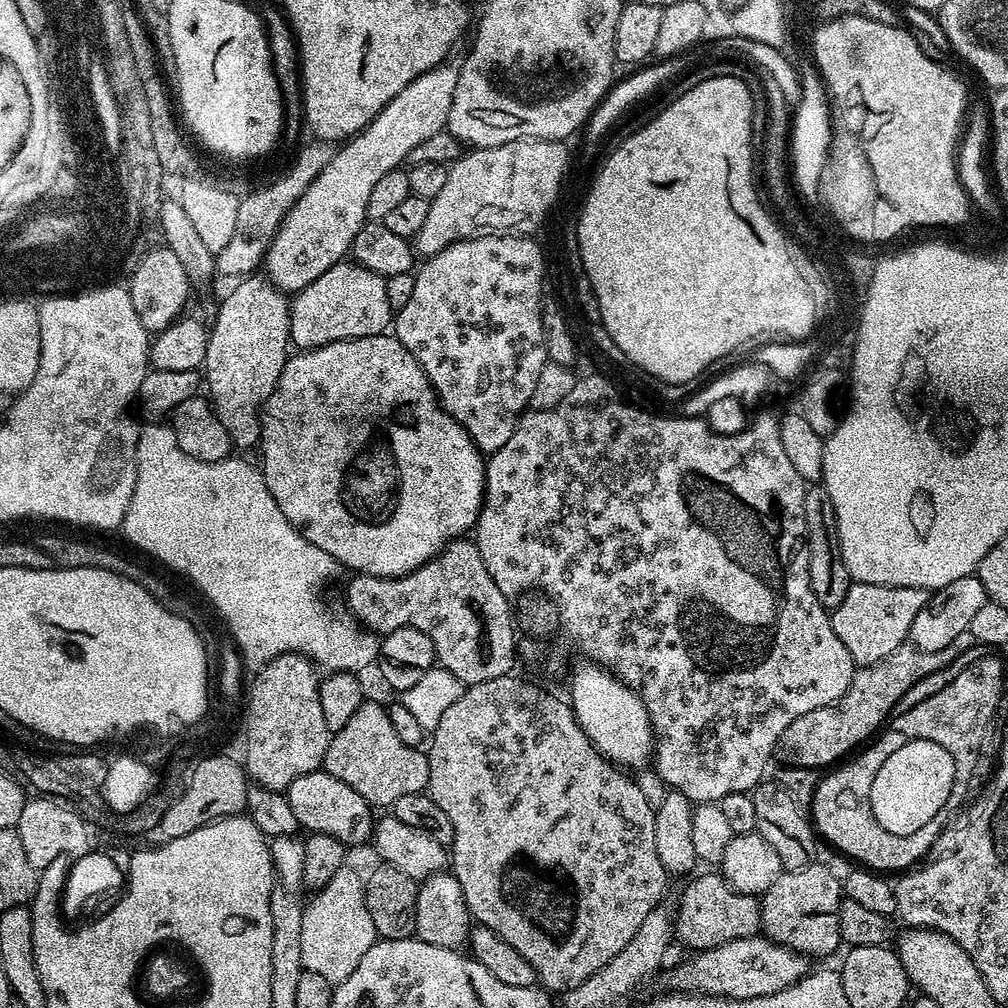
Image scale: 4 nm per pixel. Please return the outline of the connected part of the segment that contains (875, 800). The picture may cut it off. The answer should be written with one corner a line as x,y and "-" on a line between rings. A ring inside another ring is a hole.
909,740
896,747
894,754
882,762
878,774
874,774
870,786
872,813
890,834
914,834
914,830
922,830
922,826
935,821
953,786
954,758
934,742

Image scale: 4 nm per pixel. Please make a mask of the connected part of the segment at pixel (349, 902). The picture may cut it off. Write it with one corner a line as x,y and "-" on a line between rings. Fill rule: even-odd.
342,866
323,888
315,893
312,901
304,905
302,918
302,962
305,972
322,974
334,986
342,983
362,962
362,954
370,950
378,937
370,910
366,910
364,901
364,882
361,873
349,866

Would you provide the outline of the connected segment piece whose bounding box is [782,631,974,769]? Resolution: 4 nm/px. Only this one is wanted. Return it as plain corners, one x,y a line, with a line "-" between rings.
966,631
958,634
958,638
954,638
954,642
950,642
950,646
942,650
921,652
905,646
873,664
857,667
853,671
852,681
846,694
842,694
840,700
822,706
818,710
810,710
810,714
802,714
794,718
790,726
786,726
782,737
782,748
792,755
794,763
801,764
804,768
827,769
843,761
853,749
863,745
881,727
879,724
884,719
885,723
893,715
897,707
895,704
919,682
920,676
932,676
935,672
950,667
968,647
973,647
973,644
971,634

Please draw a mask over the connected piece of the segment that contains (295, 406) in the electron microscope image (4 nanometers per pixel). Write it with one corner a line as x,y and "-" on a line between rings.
395,335
359,336
357,340
335,340
320,348
310,348
293,355
285,364
276,388
262,409
262,449
264,481
274,494
274,502
286,514
286,518
318,550
326,550
337,565
353,568
351,571
365,576
404,576
422,567
427,560
440,555
454,540
461,539
476,527
476,519
486,499
486,456
477,448
468,431
448,412
428,381
424,368
402,346

